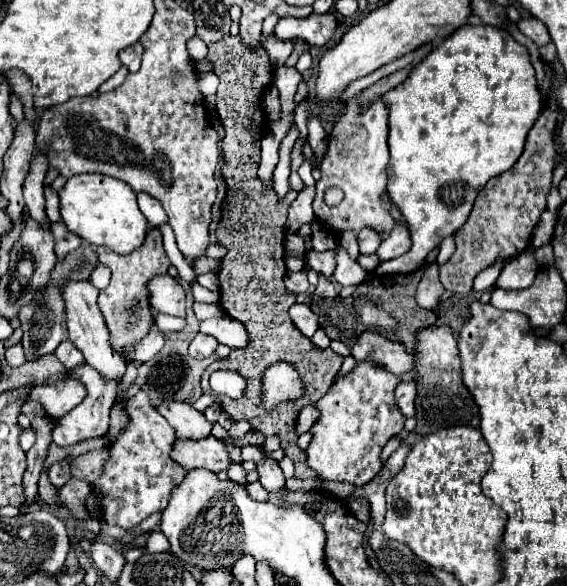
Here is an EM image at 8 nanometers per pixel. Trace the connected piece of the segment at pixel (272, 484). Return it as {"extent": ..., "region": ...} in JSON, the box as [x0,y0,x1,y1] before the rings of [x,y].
{"extent":[257,460,285,492],"region":[[[261,460],[257,462],[257,472],[259,472],[259,482],[265,486],[267,492],[279,492],[285,488],[285,476],[275,460]]]}

